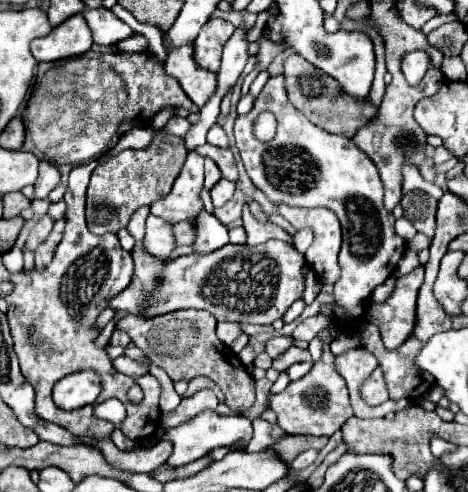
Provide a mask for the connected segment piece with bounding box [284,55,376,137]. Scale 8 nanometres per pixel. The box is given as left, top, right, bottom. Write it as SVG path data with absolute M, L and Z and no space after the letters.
M290 55L284 61L284 77L286 77L286 91L288 91L288 99L292 101L292 105L302 111L314 125L336 133L336 135L344 135L344 137L354 137L358 129L362 129L374 115L376 115L376 107L364 99L352 99L350 95L346 95L340 85L326 75L324 71L318 71L312 63L308 63L306 59L302 59L300 55Z

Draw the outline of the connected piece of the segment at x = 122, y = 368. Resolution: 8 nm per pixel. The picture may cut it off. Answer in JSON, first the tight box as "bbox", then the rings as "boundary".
{"bbox":[114,355,148,375],"boundary":[[[126,355],[114,359],[114,369],[124,373],[124,375],[144,375],[144,373],[148,373],[148,366],[146,364],[136,363],[134,359],[130,359]]]}

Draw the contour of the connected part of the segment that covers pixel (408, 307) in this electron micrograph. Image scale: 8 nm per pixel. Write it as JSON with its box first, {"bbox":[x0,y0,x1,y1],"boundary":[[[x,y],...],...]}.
{"bbox":[366,267,424,351],"boundary":[[[416,267],[412,273],[398,277],[392,295],[384,303],[374,303],[366,311],[366,319],[380,329],[384,347],[394,351],[414,331],[414,311],[418,299],[418,287],[424,281],[424,267]]]}

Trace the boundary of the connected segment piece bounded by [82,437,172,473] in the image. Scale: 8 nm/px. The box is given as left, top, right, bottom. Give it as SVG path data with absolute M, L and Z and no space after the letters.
M82 437L82 443L90 443L96 445L106 461L118 469L126 469L126 471L134 471L134 473L150 473L156 467L160 467L162 463L168 461L170 451L172 451L172 443L162 439L156 445L148 447L148 449L136 449L136 451L120 451L110 439L90 439L90 437Z

